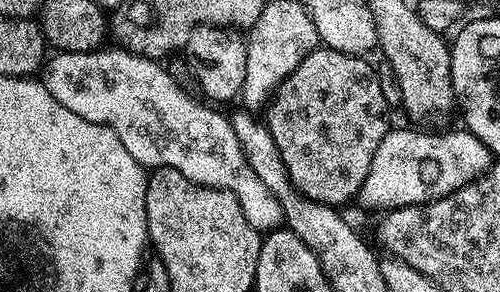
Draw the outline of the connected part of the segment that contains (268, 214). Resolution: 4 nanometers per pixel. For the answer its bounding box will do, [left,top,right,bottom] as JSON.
[43,46,285,234]

